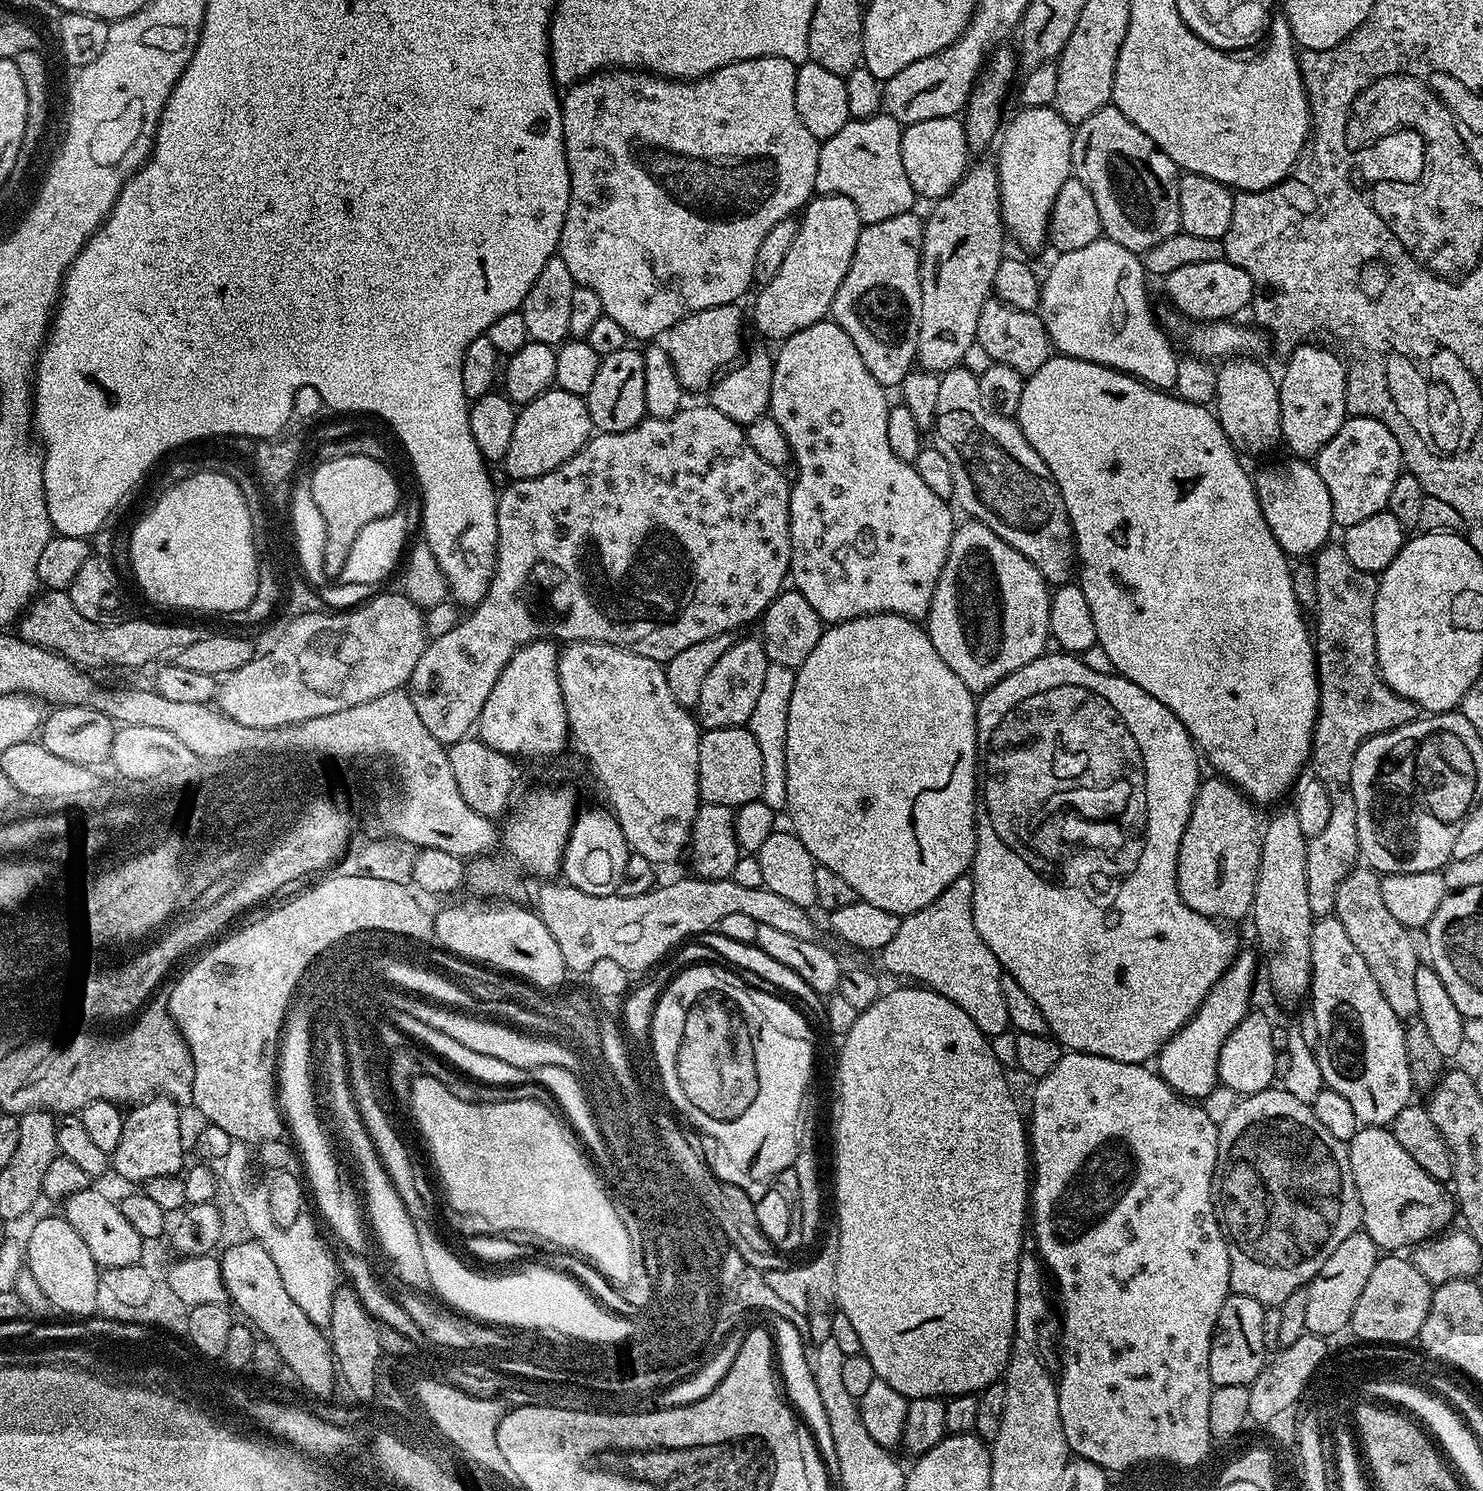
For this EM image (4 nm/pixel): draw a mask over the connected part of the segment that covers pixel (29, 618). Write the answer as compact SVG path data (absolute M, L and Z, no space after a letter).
M51 590L41 591L33 599L23 615L19 617L19 624L20 639L37 644L40 648L46 648L58 656L63 656L65 660L71 660L77 666L83 665L84 656L96 664L113 664L116 668L144 668L147 666L148 660L172 662L179 657L182 650L186 650L186 646L193 644L202 635L201 629L191 628L188 624L159 624L156 620L125 618L115 624L95 624L82 618L82 614L78 614L78 610L74 610L74 602L70 602L67 591L53 592Z

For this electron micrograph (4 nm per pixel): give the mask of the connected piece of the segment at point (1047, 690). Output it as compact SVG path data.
M1051 654L1039 656L1034 662L1022 666L1022 670L1014 670L1014 674L1002 678L1002 682L998 682L994 687L983 693L979 697L976 705L976 759L978 761L976 853L972 859L972 867L970 869L970 875L974 882L974 906L972 907L974 926L978 930L978 934L982 934L982 942L986 942L986 946L990 946L994 958L998 958L1001 969L1007 975L1012 976L1014 982L1018 982L1018 986L1022 986L1022 990L1026 990L1026 994L1030 994L1030 998L1034 998L1035 1004L1038 1005L1038 1010L1042 1010L1042 1018L1046 1018L1049 1033L1067 1051L1098 1054L1102 1058L1114 1058L1114 1062L1144 1064L1148 1062L1151 1056L1153 1059L1159 1053L1161 1046L1179 1028L1183 1028L1184 1023L1196 1013L1198 1006L1202 1006L1206 994L1214 986L1214 982L1218 982L1218 978L1222 978L1222 974L1232 965L1232 961L1236 959L1236 953L1238 951L1235 938L1230 933L1223 932L1220 929L1223 927L1217 921L1210 919L1208 916L1198 914L1194 910L1190 910L1190 906L1186 906L1182 902L1182 898L1178 894L1178 886L1176 885L1178 850L1182 842L1182 834L1188 825L1190 810L1194 806L1196 794L1199 792L1202 783L1202 775L1200 776L1200 764L1202 765L1202 760L1198 755L1196 745L1192 743L1192 736L1186 730L1186 726L1182 726L1182 722L1178 722L1178 718L1174 713L1166 706L1162 706L1162 702L1158 702L1158 698L1146 694L1146 690L1142 690L1142 686L1130 682L1127 678L1119 674L1098 674L1098 670L1090 670L1090 666L1086 666L1083 659L1077 658L1075 655L1056 655L1060 656L1051 656Z

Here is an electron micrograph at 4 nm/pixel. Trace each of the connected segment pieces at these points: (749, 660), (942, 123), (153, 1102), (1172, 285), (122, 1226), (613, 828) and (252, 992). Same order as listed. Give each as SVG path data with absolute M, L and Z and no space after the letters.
M737 639L733 642L730 650L710 666L710 674L706 674L706 682L702 682L702 694L698 694L698 702L694 706L694 715L701 729L747 725L750 714L754 714L754 705L762 695L762 681L766 678L769 663L759 639Z
M955 116L930 118L926 122L907 125L900 133L900 145L902 146L902 166L906 166L906 178L910 178L910 186L917 197L924 199L925 196L928 202L935 202L945 196L964 177L970 167L970 153L964 125Z
M149 1098L137 1103L124 1117L122 1138L110 1156L111 1167L124 1180L147 1182L150 1178L177 1175L185 1167L180 1112L174 1101L162 1099L166 1098Z
M1227 258L1218 262L1198 262L1198 266L1181 266L1174 274L1163 277L1162 284L1168 291L1171 307L1182 316L1197 322L1201 320L1232 320L1247 309L1256 293L1256 283Z
M87 1186L64 1200L62 1207L64 1207L62 1209L64 1219L70 1222L70 1226L74 1226L74 1230L78 1230L78 1234L82 1234L82 1242L90 1246L90 1254L101 1269L141 1263L140 1255L146 1248L146 1242L140 1237L138 1230L134 1230L134 1226L126 1222L115 1199L112 1201L110 1197L103 1196L94 1186Z
M607 807L588 808L577 815L572 823L568 841L564 847L562 876L572 888L582 890L586 894L599 896L615 896L620 879L624 877L626 862L630 849L622 834L622 826L618 826L616 817Z
M337 874L337 876L330 877L329 880L320 880L313 888L308 888L305 892L298 893L293 900L288 900L285 904L280 904L277 908L270 909L265 916L258 917L253 924L248 924L245 928L238 929L233 936L228 936L225 940L217 939L215 941L217 944L213 946L212 953L201 964L196 964L192 969L188 968L184 972L186 976L184 984L180 987L172 984L172 987L176 990L174 994L175 1014L180 1017L181 1023L185 1024L188 1039L192 1041L191 1047L194 1049L194 1055L196 1055L197 1072L190 1084L192 1100L196 1103L197 1110L208 1119L207 1123L209 1125L220 1127L232 1137L233 1141L240 1142L240 1140L245 1140L246 1143L253 1144L253 1146L281 1139L285 1135L286 1121L281 1113L277 1095L277 1052L280 1038L277 1035L276 1012L283 1010L286 1006L288 991L291 991L291 987L296 985L297 975L312 966L312 952L320 952L320 948L324 948L324 944L328 944L328 940L336 940L336 936L344 936L344 932L352 932L352 928L365 928L376 924L408 924L408 932L415 937L421 931L418 921L416 921L416 912L421 908L421 905L408 891L409 889L405 885L398 882L385 882L382 878L362 878L361 876Z

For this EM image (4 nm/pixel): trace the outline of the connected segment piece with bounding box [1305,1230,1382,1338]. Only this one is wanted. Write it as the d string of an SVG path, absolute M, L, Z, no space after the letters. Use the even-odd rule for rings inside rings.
M1358 1231L1350 1234L1334 1249L1334 1254L1326 1258L1322 1270L1318 1270L1316 1277L1306 1285L1308 1297L1306 1298L1306 1322L1307 1331L1313 1336L1333 1338L1340 1331L1347 1329L1352 1323L1354 1306L1358 1306L1358 1298L1370 1279L1370 1273L1374 1270L1376 1261L1382 1255L1381 1249L1370 1238L1370 1234Z

